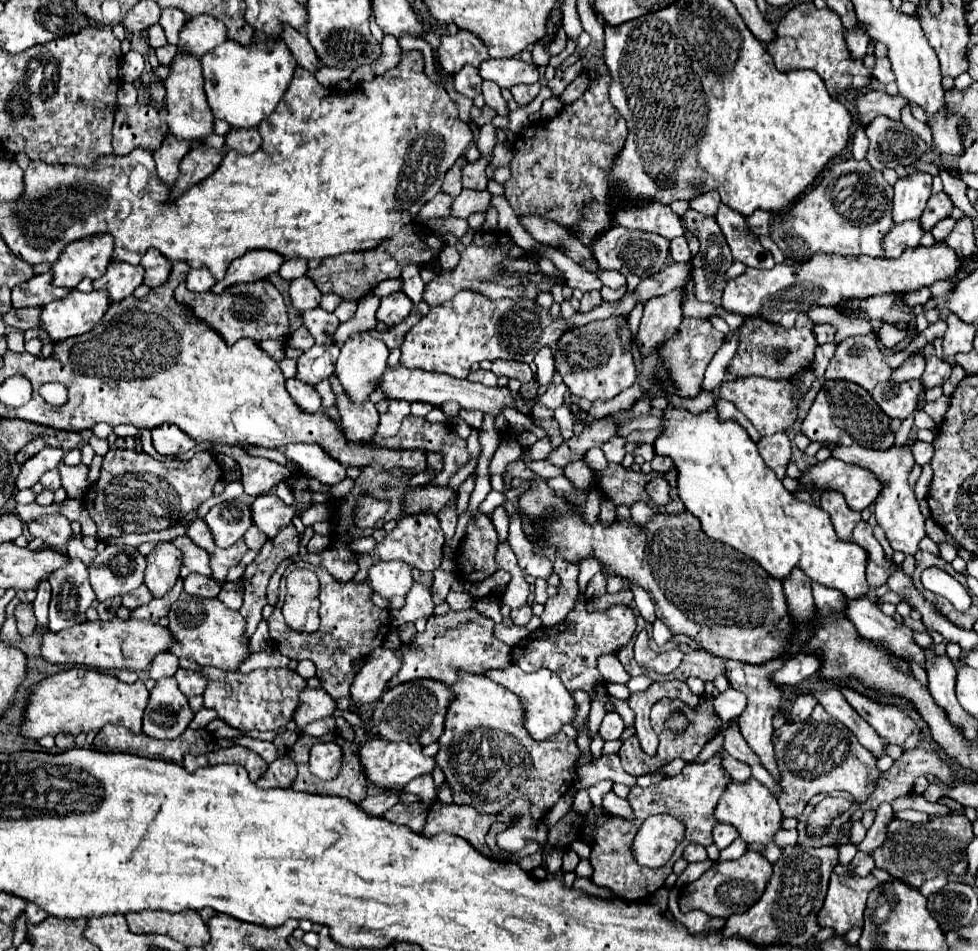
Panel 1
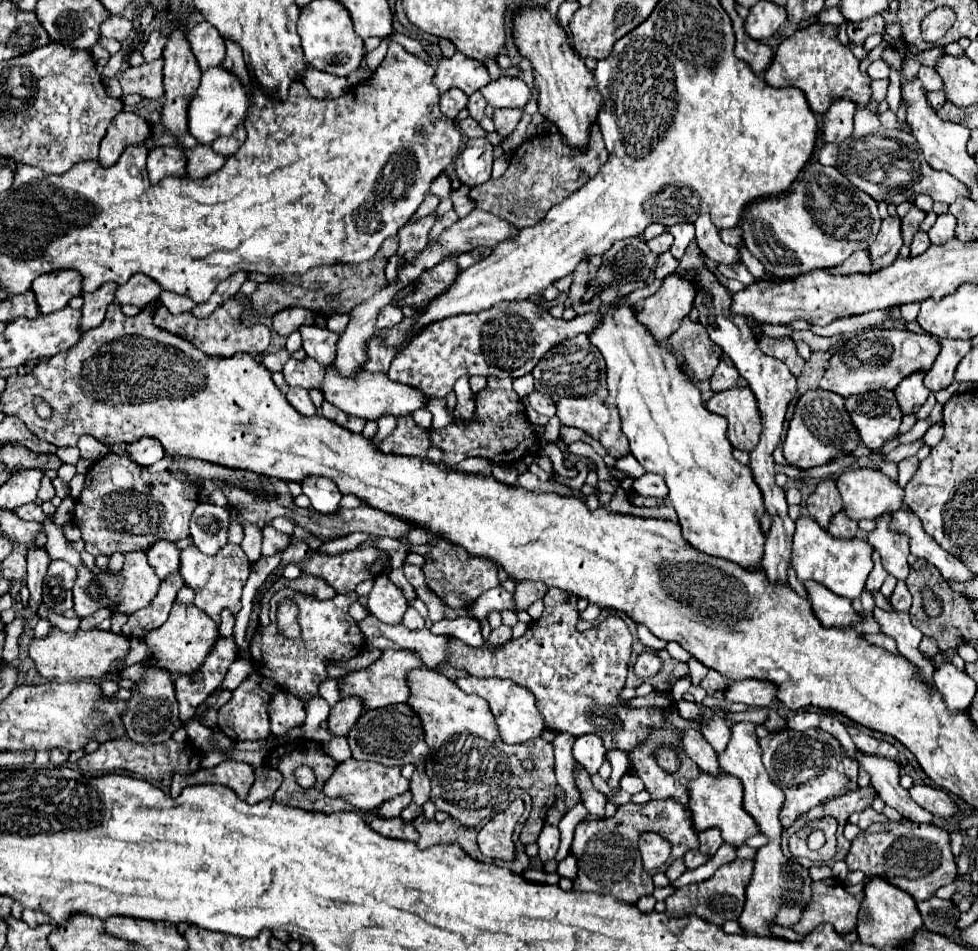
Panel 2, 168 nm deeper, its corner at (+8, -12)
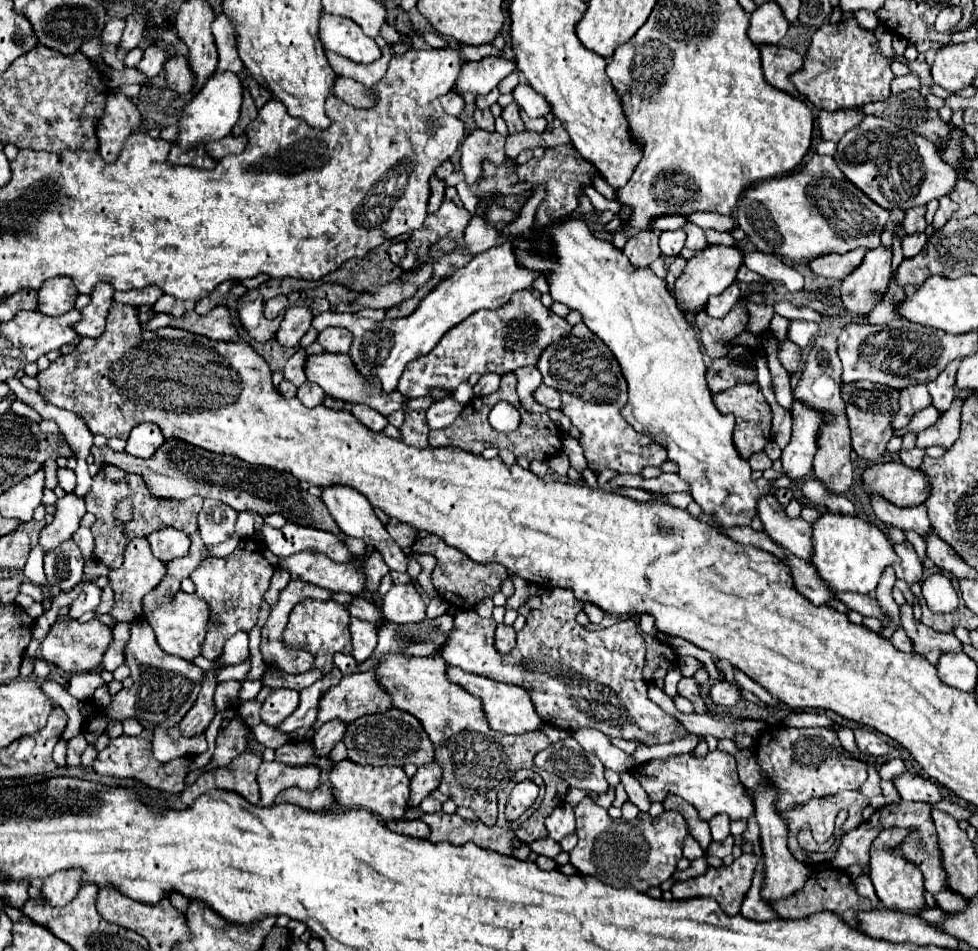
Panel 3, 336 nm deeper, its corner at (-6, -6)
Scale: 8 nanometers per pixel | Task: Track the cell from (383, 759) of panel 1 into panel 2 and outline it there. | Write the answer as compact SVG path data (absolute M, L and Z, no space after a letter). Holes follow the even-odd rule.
M347 759L337 765L337 771L331 775L331 779L325 783L323 793L327 797L341 797L353 807L361 811L373 811L377 809L383 801L403 795L409 791L409 779L401 775L401 767L385 767L381 763L373 761L357 761L357 759Z

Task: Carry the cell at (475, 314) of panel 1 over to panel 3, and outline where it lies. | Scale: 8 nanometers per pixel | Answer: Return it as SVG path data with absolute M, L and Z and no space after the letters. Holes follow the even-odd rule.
M529 289L517 291L507 305L493 311L475 311L475 315L469 315L465 321L449 329L431 353L407 365L399 379L397 391L407 399L417 399L427 395L431 387L455 391L455 387L467 381L471 373L505 375L519 367L535 365L541 351L569 331L571 325L547 309Z

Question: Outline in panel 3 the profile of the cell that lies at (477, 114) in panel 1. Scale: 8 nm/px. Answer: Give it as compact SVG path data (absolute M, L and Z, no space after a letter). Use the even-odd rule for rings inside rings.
M475 109L475 123L479 129L485 129L485 131L495 131L495 125L493 125L493 115L491 111L481 111L481 109Z

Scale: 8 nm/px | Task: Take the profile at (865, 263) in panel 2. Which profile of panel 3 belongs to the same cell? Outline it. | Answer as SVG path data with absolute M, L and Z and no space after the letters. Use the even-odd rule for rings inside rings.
M855 249L855 251L843 253L843 255L831 255L829 253L829 255L817 257L815 261L809 261L807 267L813 271L813 275L841 281L861 265L865 253L867 253L867 249Z

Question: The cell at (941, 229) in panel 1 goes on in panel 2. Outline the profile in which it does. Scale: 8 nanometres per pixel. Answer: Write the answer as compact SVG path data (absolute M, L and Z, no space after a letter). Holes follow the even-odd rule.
M919 231L915 237L913 237L913 243L911 243L911 257L917 257L921 253L925 253L929 249L929 235L925 231Z

